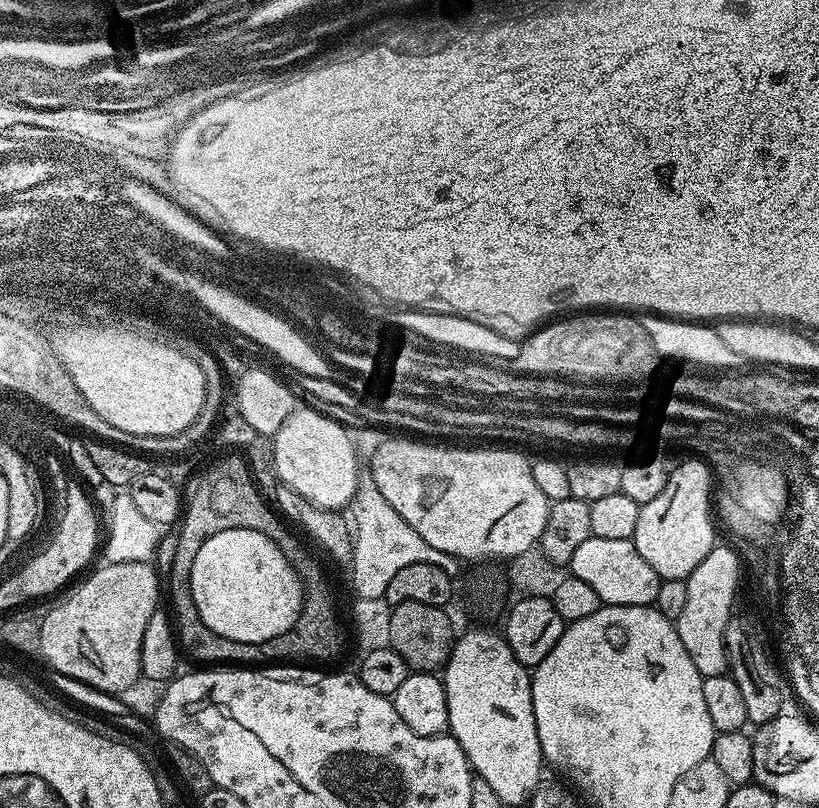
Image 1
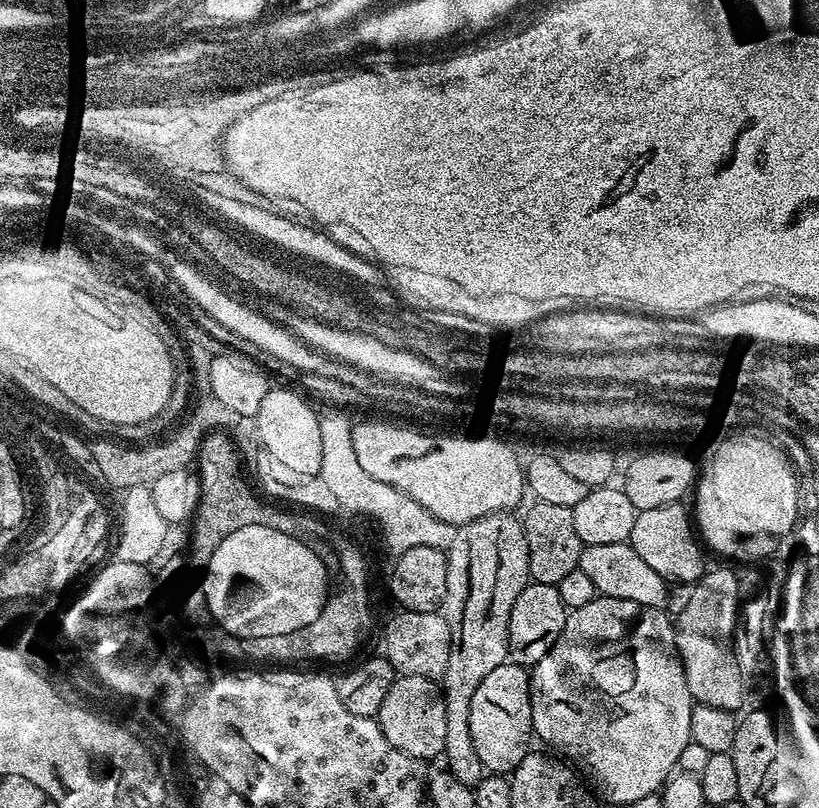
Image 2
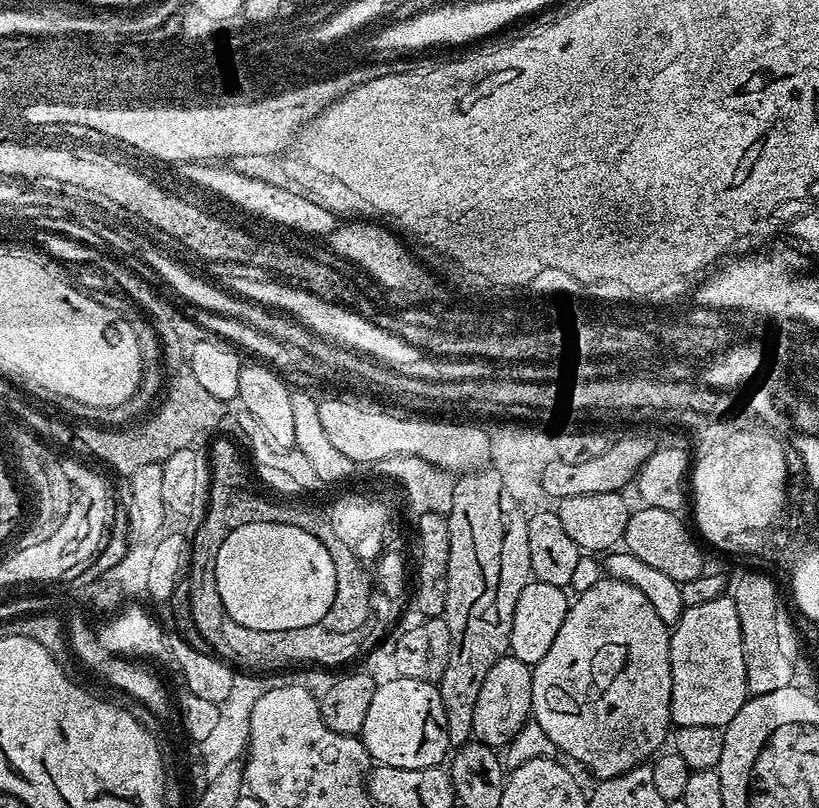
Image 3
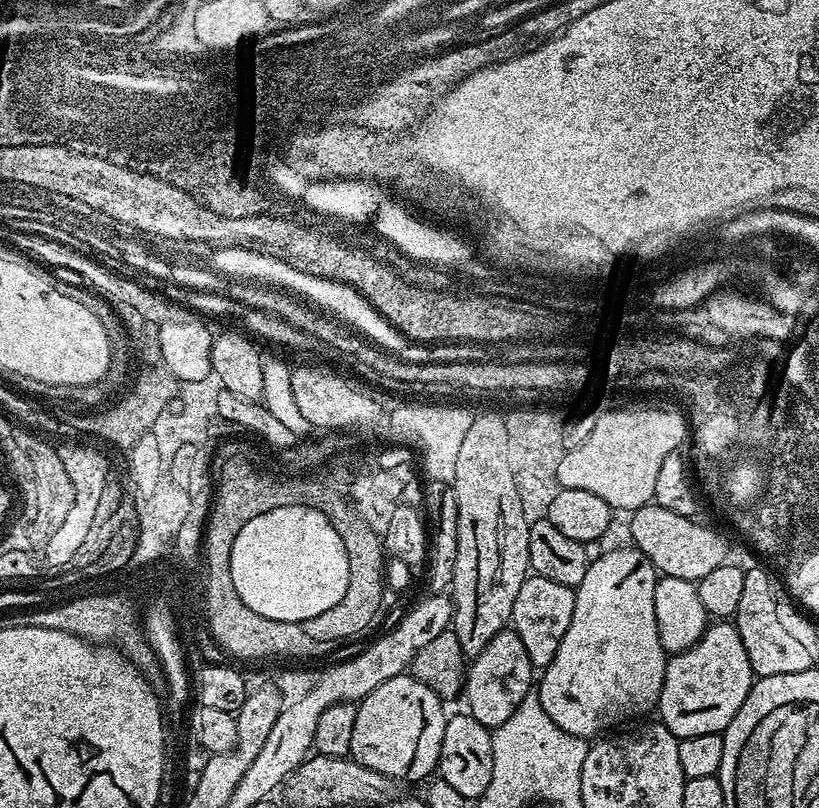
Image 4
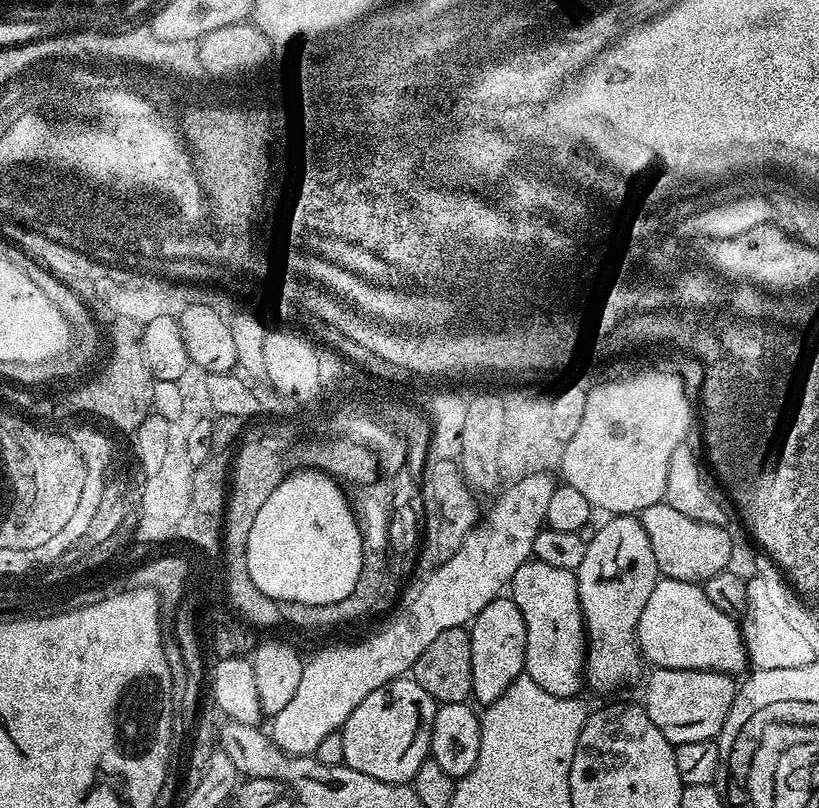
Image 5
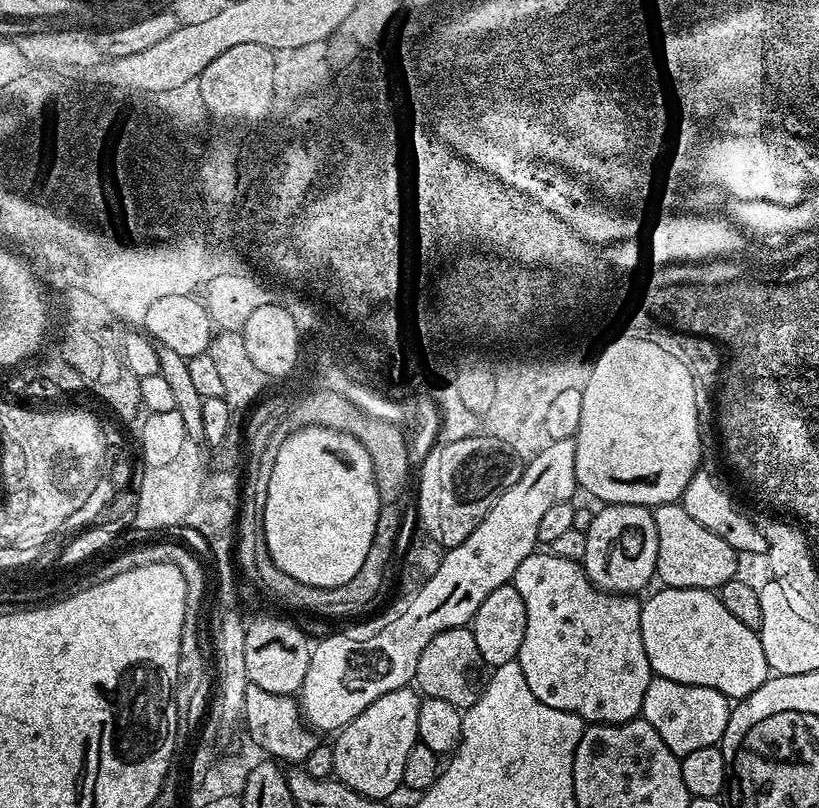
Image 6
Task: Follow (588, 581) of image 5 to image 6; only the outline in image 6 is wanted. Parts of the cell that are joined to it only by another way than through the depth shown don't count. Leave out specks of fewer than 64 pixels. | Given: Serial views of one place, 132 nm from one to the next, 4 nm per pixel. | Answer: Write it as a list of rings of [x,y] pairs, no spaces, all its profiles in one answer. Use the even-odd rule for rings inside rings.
[[[609,504],[595,513],[586,538],[582,567],[588,579],[606,592],[636,594],[656,576],[656,517],[643,504]]]

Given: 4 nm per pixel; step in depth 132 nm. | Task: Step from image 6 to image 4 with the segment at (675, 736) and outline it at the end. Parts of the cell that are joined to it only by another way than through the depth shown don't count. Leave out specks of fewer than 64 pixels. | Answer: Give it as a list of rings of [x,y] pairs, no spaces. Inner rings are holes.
[[[709,623],[697,644],[668,656],[658,705],[659,723],[666,725],[680,740],[698,734],[723,733],[734,714],[738,714],[742,702],[746,702],[753,683],[750,658],[746,658],[746,646],[742,646],[735,623]]]

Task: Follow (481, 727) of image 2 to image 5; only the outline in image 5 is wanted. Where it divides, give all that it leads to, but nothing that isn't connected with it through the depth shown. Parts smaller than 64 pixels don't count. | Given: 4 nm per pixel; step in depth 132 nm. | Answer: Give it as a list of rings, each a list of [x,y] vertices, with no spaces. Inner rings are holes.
[[[501,594],[491,600],[470,624],[470,670],[475,703],[480,706],[493,704],[514,678],[522,675],[525,658],[526,622],[522,618],[522,610],[518,610],[507,595]]]

